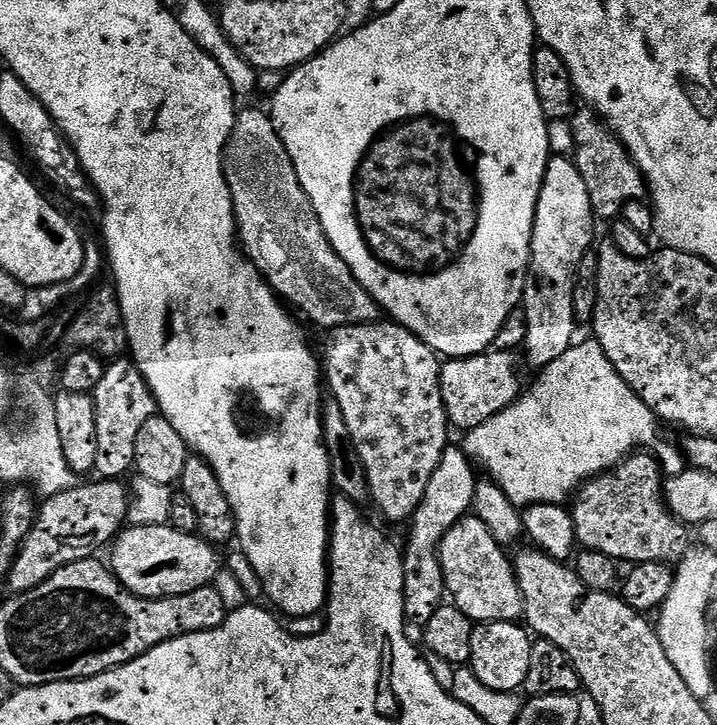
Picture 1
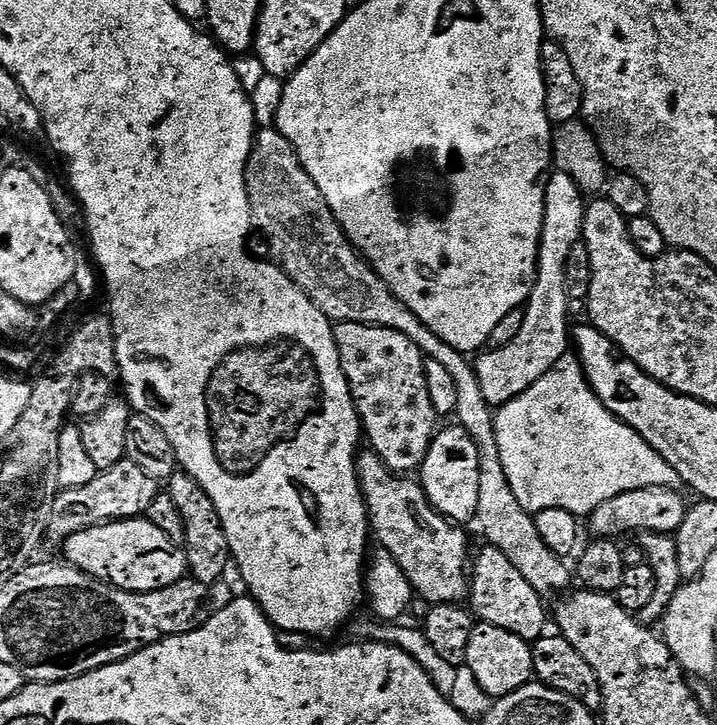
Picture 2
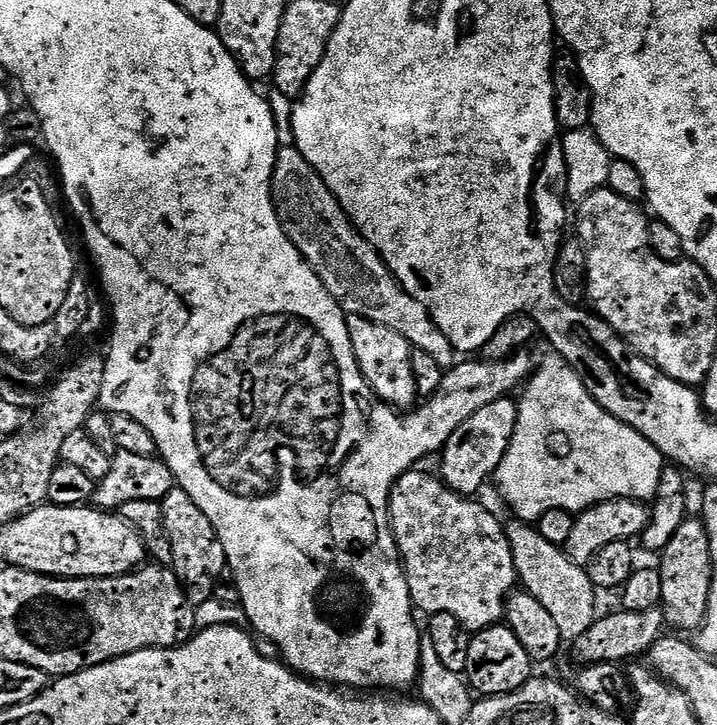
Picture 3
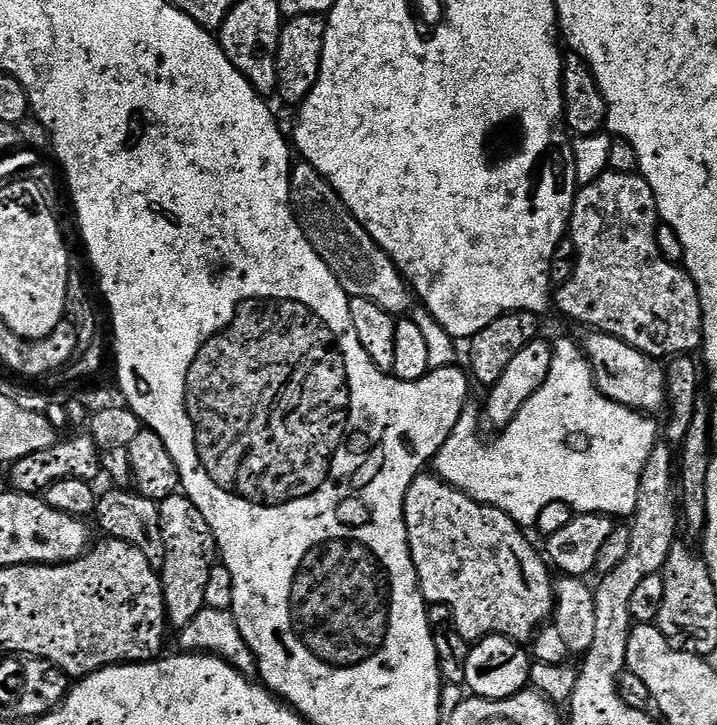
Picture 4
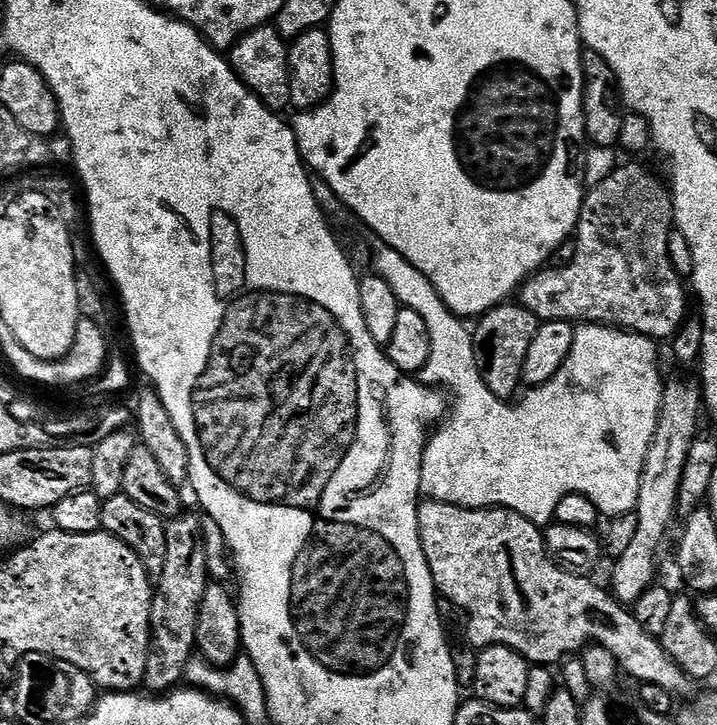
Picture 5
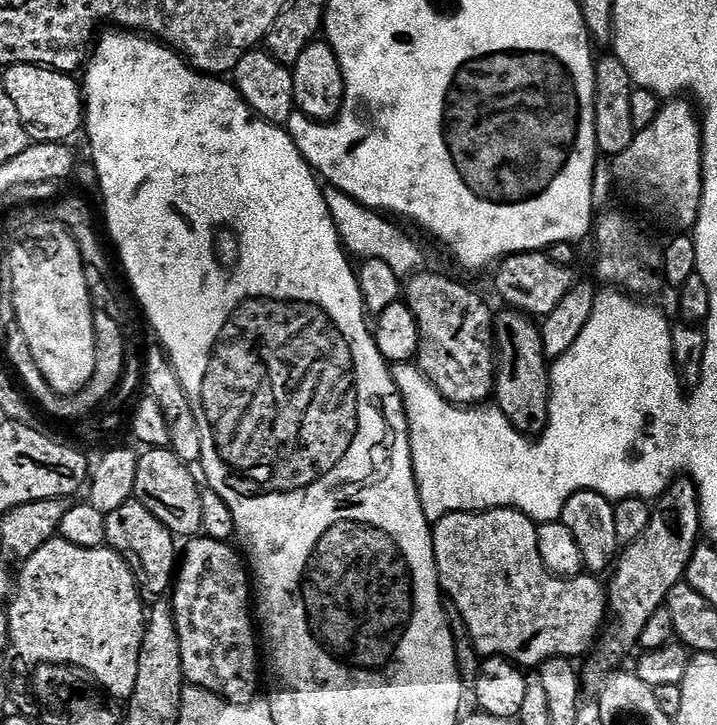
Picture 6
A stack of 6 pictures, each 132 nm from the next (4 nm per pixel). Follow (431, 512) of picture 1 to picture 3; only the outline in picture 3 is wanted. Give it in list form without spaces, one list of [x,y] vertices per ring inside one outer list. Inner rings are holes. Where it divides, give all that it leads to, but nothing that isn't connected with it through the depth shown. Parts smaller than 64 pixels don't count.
[[[512,398],[495,400],[490,406],[482,406],[478,414],[470,414],[470,418],[466,418],[466,422],[462,422],[458,430],[450,434],[442,449],[444,461],[440,464],[438,476],[451,492],[472,498],[487,480],[489,483],[490,477],[500,466],[500,457],[506,454],[514,438],[517,407],[517,401]]]

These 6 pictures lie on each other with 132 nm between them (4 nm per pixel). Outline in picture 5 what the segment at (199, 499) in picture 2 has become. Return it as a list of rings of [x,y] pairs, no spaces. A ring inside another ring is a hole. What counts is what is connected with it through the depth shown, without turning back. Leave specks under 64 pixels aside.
[[[187,514],[171,517],[166,524],[166,566],[155,581],[152,593],[152,641],[143,682],[149,693],[167,694],[183,681],[186,662],[197,651],[198,614],[209,583],[201,517]]]

